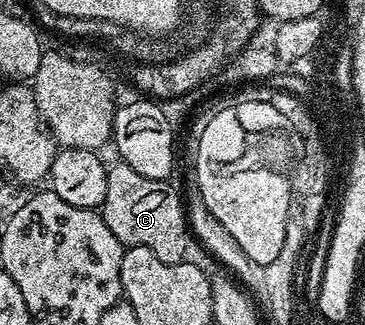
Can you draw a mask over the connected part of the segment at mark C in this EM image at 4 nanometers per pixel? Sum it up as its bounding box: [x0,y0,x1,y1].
[102,162,190,264]

